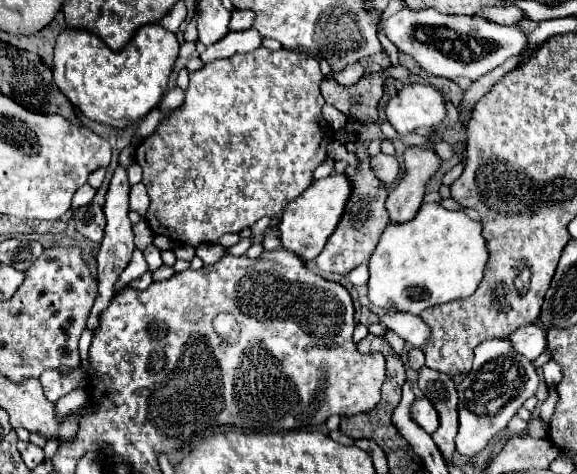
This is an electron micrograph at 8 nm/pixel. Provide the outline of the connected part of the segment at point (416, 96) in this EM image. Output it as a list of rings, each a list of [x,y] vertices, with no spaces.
[[[407,84],[387,102],[385,114],[399,134],[409,134],[415,128],[439,126],[447,118],[447,102],[429,84]]]

